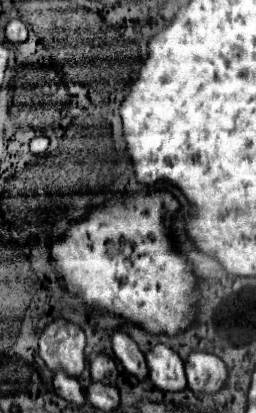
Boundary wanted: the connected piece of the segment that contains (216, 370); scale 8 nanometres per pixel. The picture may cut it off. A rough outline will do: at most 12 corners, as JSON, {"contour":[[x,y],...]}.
{"contour":[[208,352],[186,358],[188,388],[216,392],[226,382],[224,362]]}

